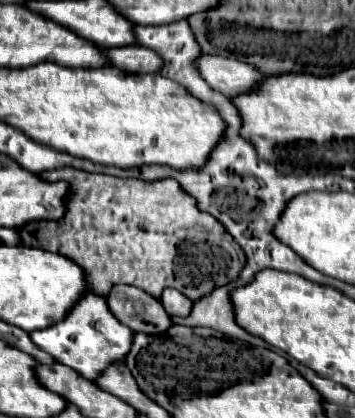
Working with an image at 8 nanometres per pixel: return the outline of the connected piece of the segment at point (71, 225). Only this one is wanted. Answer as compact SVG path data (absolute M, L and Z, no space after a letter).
M60 168L44 172L46 180L66 180L72 186L70 198L66 202L68 212L62 220L42 220L32 222L20 228L24 246L42 248L48 252L64 254L84 268L90 290L100 296L108 296L112 286L130 284L146 290L148 294L160 298L164 288L176 288L190 300L200 300L208 296L214 288L226 286L240 276L240 270L246 266L246 256L240 250L240 244L224 230L224 226L202 212L196 206L196 200L178 186L174 178L160 182L142 182L136 178L116 178L104 174L90 174L76 168Z

